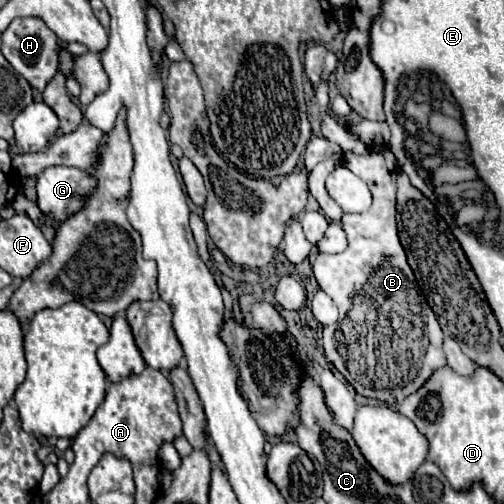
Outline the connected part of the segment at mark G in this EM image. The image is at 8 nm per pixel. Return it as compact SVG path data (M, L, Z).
M67 166L47 168L37 176L37 204L51 222L61 222L71 214L79 212L83 208L83 198L87 198L95 188L97 188L97 180L89 176L85 170L67 168Z

